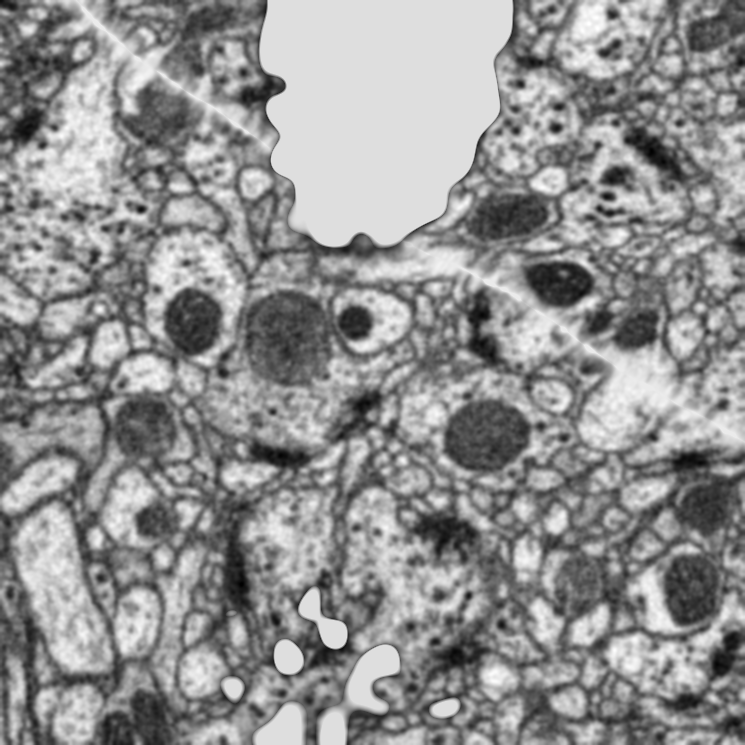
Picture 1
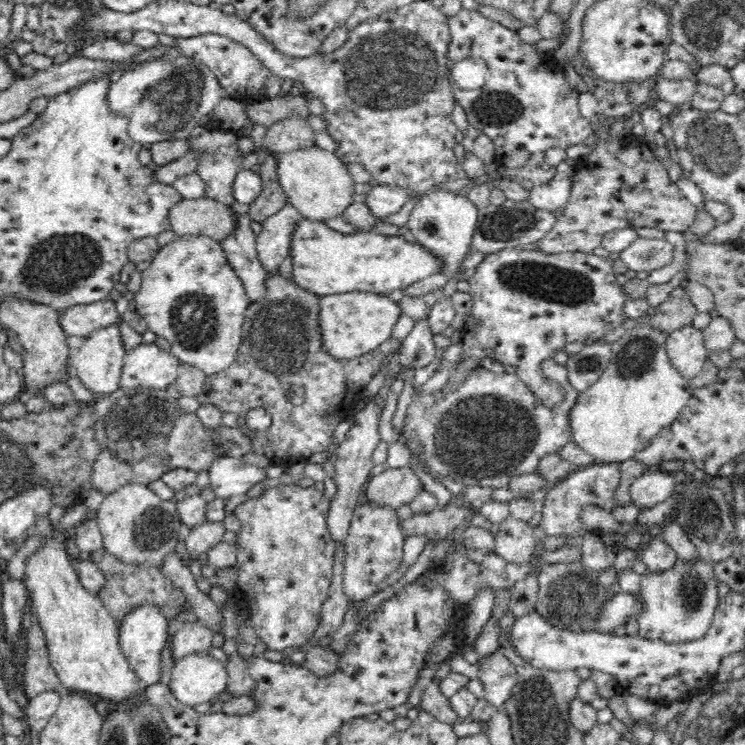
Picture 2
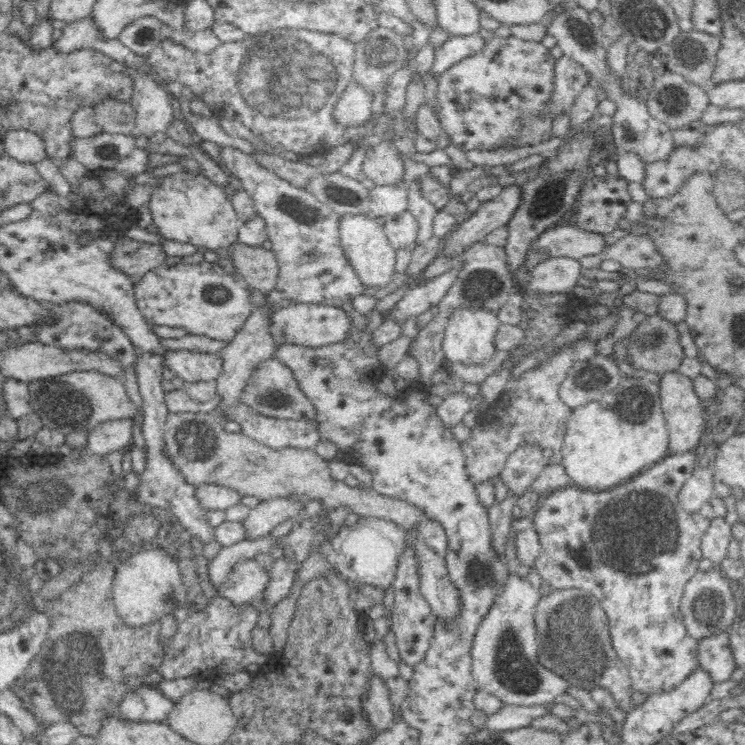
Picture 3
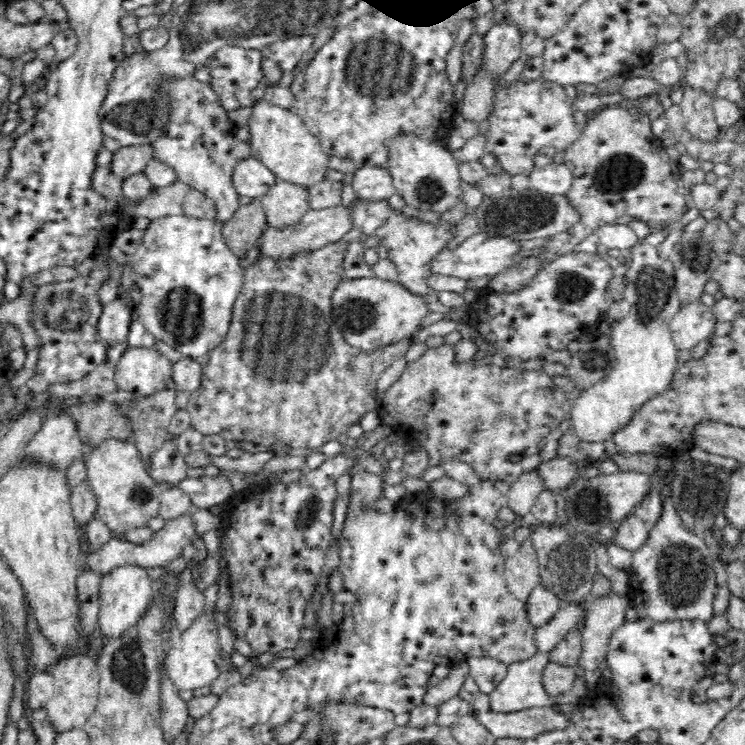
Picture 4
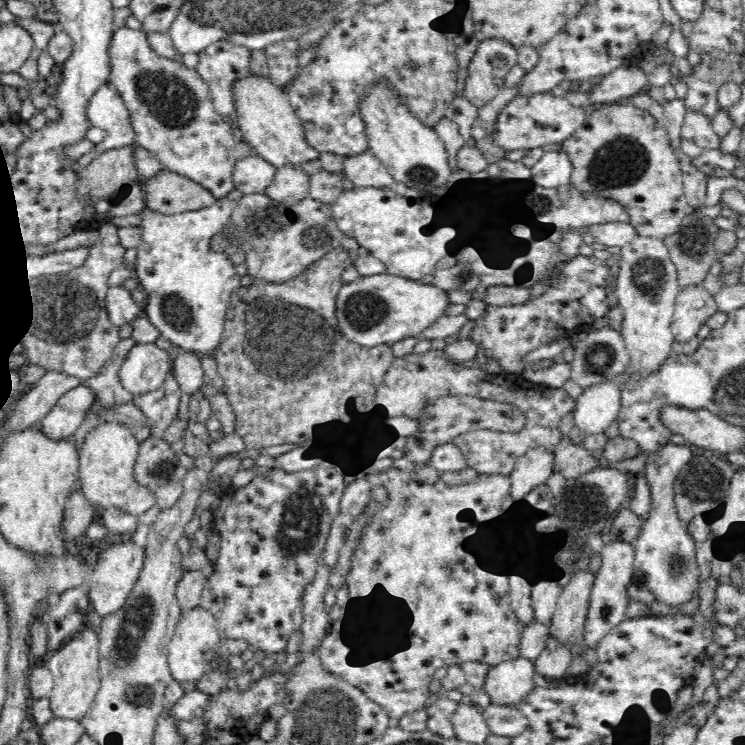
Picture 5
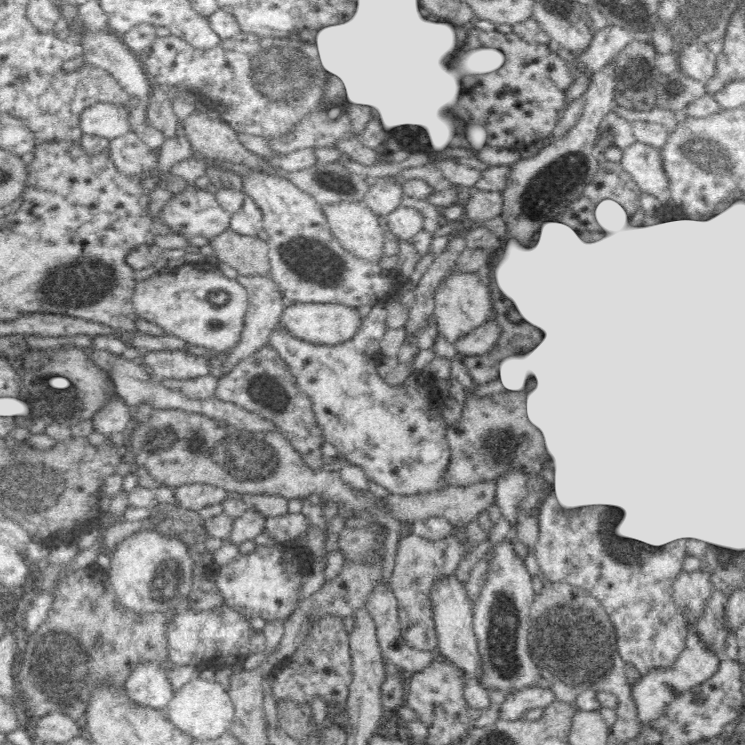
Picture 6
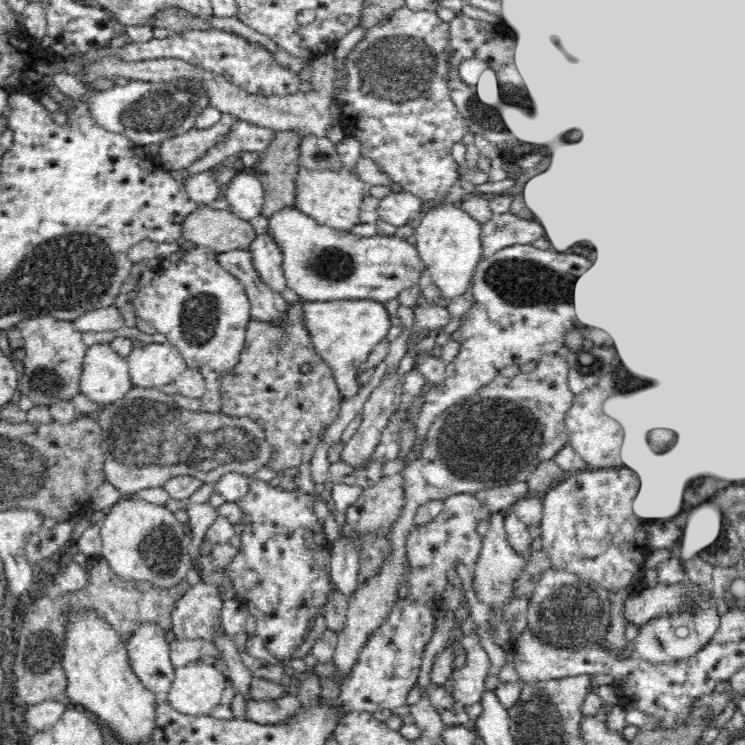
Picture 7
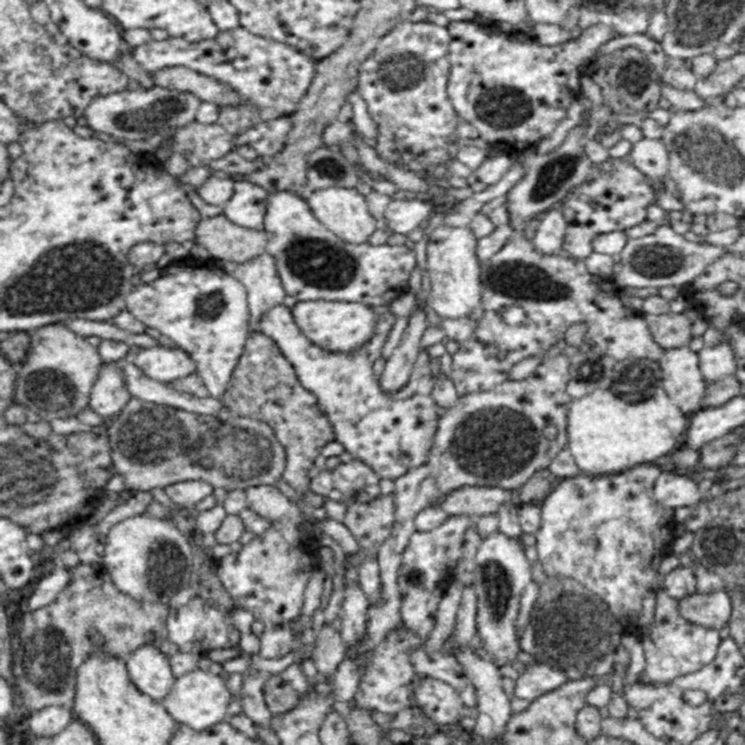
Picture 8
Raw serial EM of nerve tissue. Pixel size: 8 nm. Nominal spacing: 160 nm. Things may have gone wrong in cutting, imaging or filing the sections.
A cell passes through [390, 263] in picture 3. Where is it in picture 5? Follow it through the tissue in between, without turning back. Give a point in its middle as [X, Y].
[269, 125]

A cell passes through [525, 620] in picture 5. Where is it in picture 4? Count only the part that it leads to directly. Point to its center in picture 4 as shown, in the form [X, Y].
[522, 575]

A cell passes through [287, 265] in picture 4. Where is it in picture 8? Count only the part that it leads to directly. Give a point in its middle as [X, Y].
[264, 387]

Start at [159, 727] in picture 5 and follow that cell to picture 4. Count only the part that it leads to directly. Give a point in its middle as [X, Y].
[175, 714]

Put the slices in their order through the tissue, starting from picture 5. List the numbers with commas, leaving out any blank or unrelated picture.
5, 4, 1, 2, 7, 8, 6, 3

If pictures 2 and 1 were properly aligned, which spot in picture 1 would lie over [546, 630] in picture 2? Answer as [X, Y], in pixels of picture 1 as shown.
[550, 633]

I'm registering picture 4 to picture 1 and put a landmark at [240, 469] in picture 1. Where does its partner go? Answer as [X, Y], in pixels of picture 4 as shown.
[236, 466]

